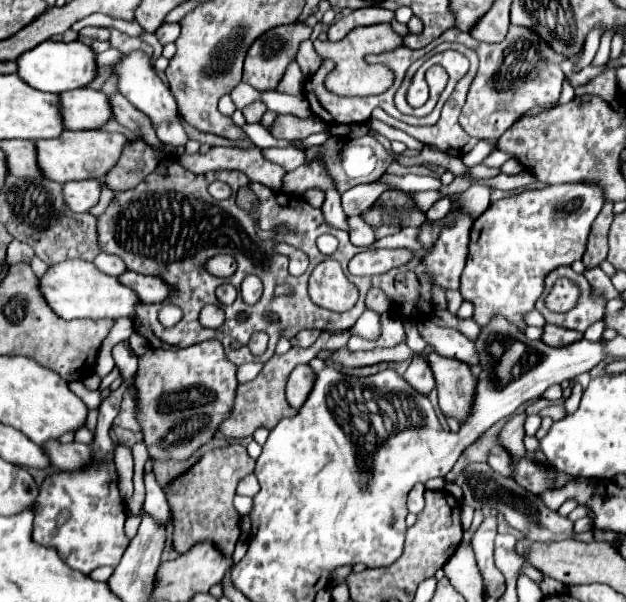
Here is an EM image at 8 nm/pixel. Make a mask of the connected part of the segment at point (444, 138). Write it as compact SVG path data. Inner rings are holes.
M441 43L441 45L437 45L437 47L433 49L433 53L437 53L437 51L447 51L447 49L455 49L455 51L463 53L465 57L469 57L469 61L471 61L471 69L469 69L469 73L457 83L455 91L451 93L451 97L447 99L447 103L445 103L445 107L443 107L443 111L441 111L441 119L439 119L435 125L431 125L431 127L413 127L413 125L407 125L407 123L403 123L403 121L397 121L397 119L389 117L383 109L375 109L375 111L373 111L373 119L383 121L383 123L387 123L387 125L391 125L391 127L395 127L395 129L405 131L407 135L415 137L415 139L421 141L423 145L433 145L433 147L437 147L437 149L441 149L441 151L445 151L445 153L449 153L449 155L457 155L457 157L461 157L461 155L469 153L469 151L475 147L475 143L477 143L477 139L469 137L469 135L461 129L457 117L459 117L461 107L463 107L463 103L465 103L467 91L469 91L469 87L471 87L471 83L473 83L473 79L475 79L475 73L477 73L477 67L479 67L479 59L477 59L477 53L475 53L473 49L469 49L469 47L461 45L461 43Z

